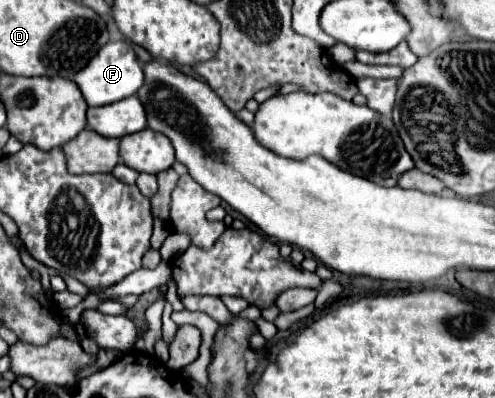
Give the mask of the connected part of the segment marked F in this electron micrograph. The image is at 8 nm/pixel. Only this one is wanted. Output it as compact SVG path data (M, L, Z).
M116 41L106 43L100 49L100 55L96 55L96 59L92 59L92 63L88 63L88 67L80 71L80 75L74 75L74 81L78 83L88 107L100 107L134 95L144 83L144 73L136 61L132 45L128 45L126 41Z

